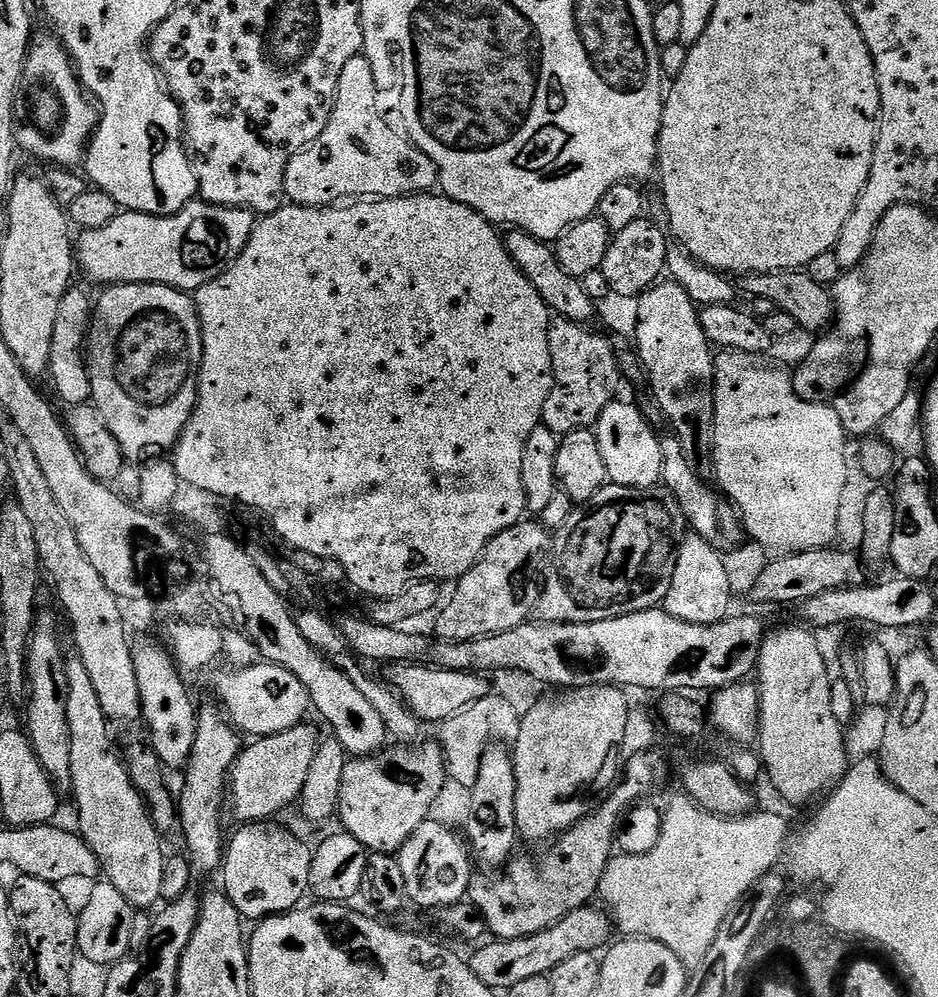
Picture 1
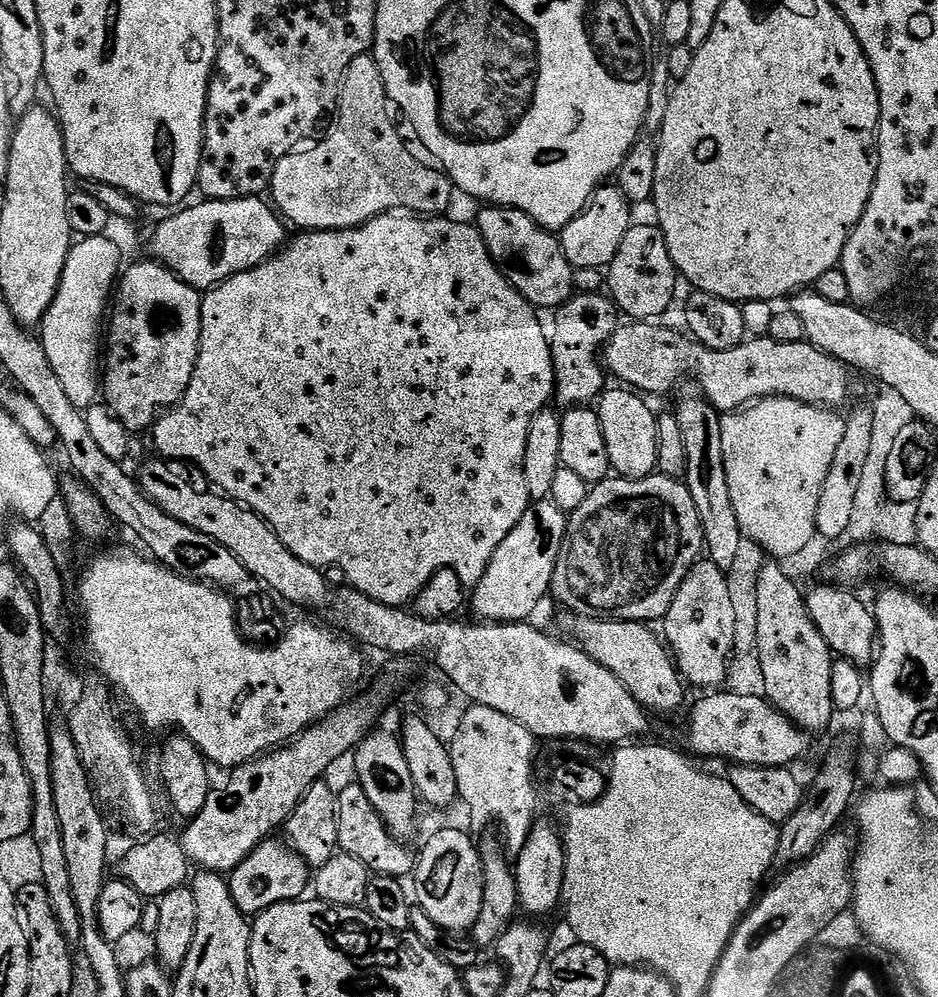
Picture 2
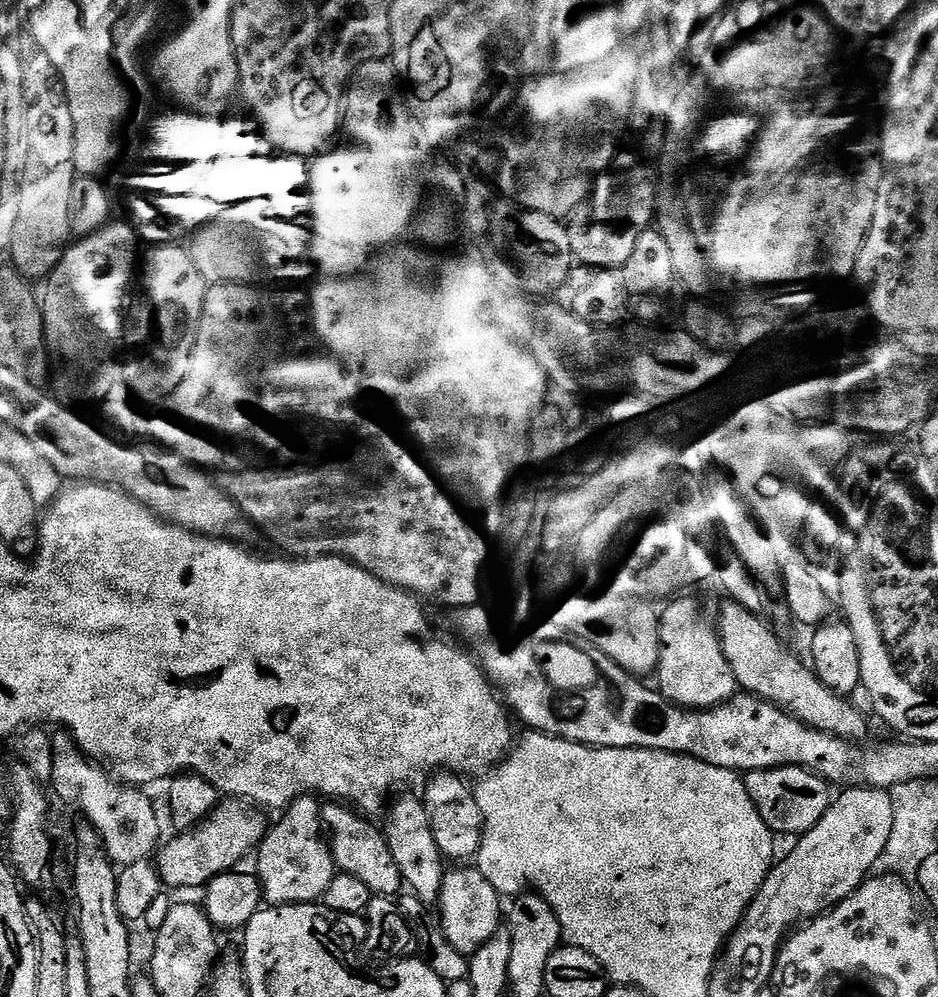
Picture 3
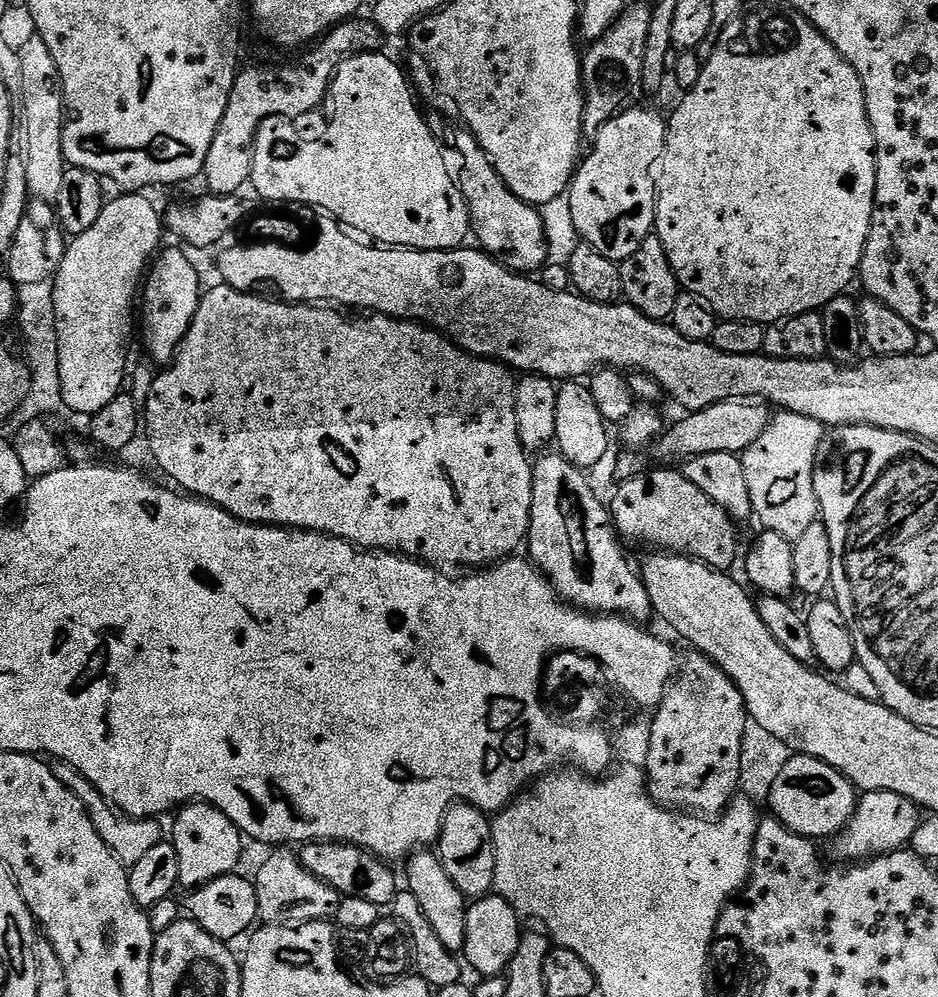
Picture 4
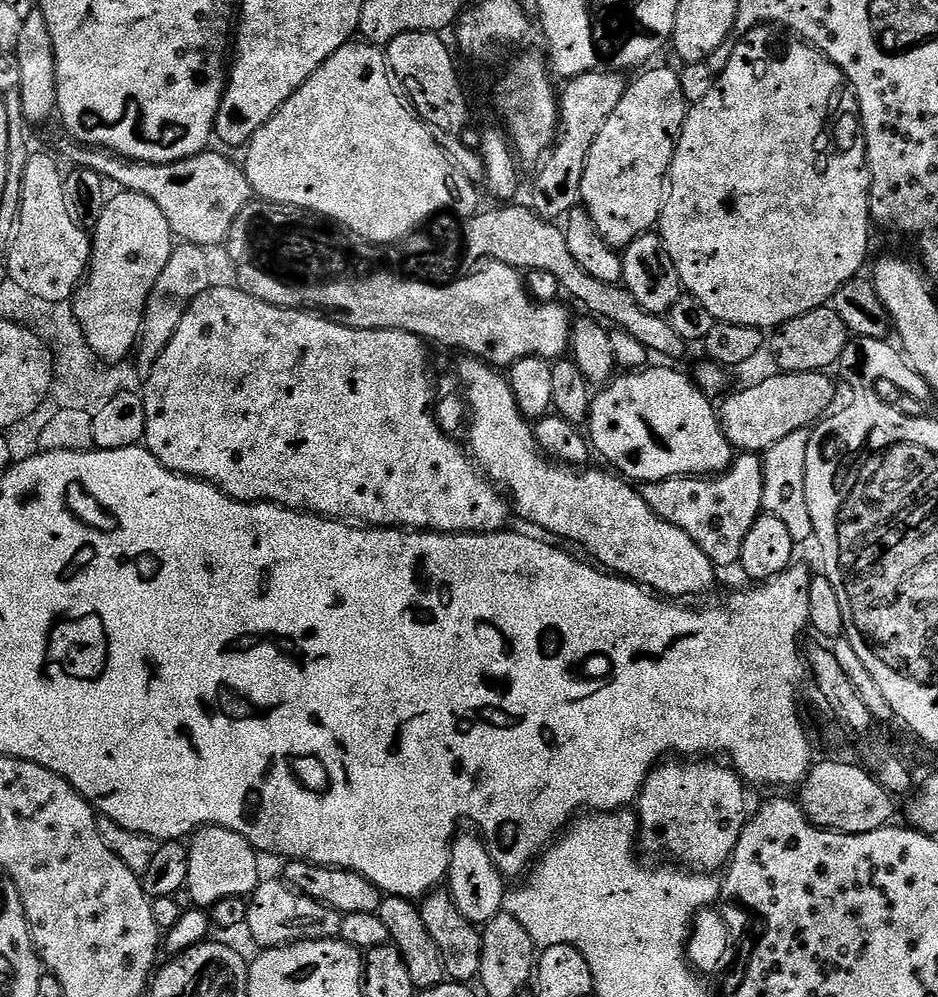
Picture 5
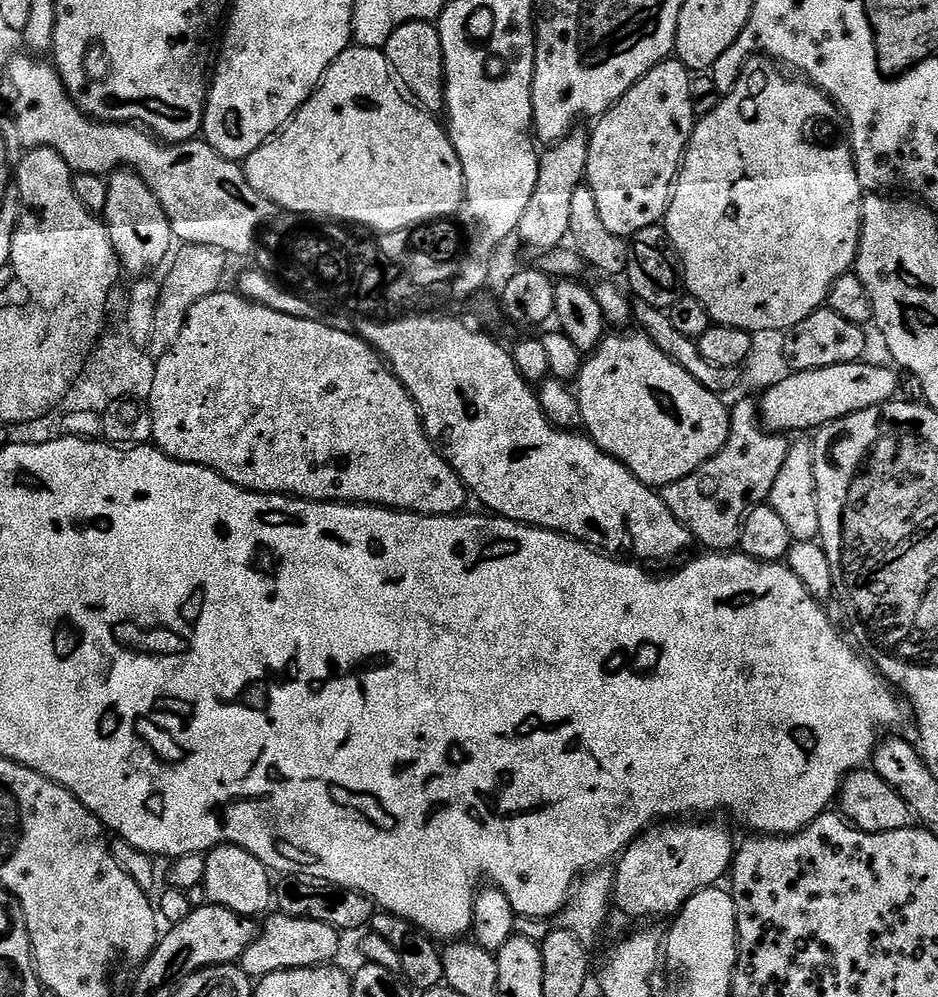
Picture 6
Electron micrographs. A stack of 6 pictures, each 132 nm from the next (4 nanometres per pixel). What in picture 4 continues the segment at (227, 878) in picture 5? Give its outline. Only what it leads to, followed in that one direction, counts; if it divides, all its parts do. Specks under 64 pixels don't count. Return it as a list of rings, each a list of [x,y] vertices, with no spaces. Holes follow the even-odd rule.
[[[189,802],[175,813],[170,842],[178,850],[179,887],[195,890],[202,888],[220,876],[235,873],[240,867],[240,855],[244,852],[245,837],[226,814],[213,804]]]

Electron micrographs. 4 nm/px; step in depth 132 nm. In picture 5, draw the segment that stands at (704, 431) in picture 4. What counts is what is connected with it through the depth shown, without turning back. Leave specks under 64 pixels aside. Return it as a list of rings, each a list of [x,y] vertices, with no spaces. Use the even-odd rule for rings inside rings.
[[[822,372],[775,375],[758,381],[753,388],[734,393],[724,405],[719,405],[720,426],[733,449],[741,453],[763,454],[782,442],[786,434],[811,429],[833,407],[831,404],[836,396],[836,388],[832,385],[831,375]]]

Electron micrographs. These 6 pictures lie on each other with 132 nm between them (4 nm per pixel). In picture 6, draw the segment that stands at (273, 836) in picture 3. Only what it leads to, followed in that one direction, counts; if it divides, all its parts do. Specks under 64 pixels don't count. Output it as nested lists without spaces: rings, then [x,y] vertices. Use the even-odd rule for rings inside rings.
[[[279,914],[269,915],[264,922],[252,945],[240,955],[238,961],[239,967],[243,968],[247,976],[259,978],[282,970],[328,966],[340,952],[341,933],[326,922],[290,918]]]

